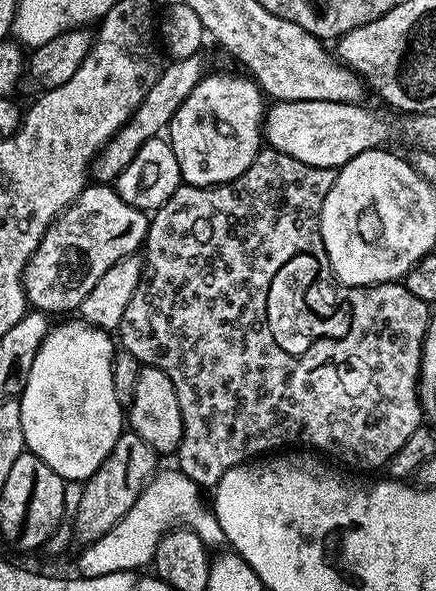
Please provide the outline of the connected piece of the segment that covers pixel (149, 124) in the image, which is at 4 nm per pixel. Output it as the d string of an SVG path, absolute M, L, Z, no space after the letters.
M198 52L188 58L172 60L164 68L163 72L159 74L157 83L153 83L153 87L149 87L149 95L145 95L145 99L141 99L135 114L128 119L126 125L120 127L112 135L107 146L91 162L90 176L96 182L114 182L115 178L121 175L121 171L125 171L125 167L129 167L133 155L137 155L137 151L141 151L143 144L149 139L160 136L170 126L177 107L181 107L181 103L185 103L189 91L193 91L193 87L197 87L199 80L208 72L207 61L203 56L202 52Z

